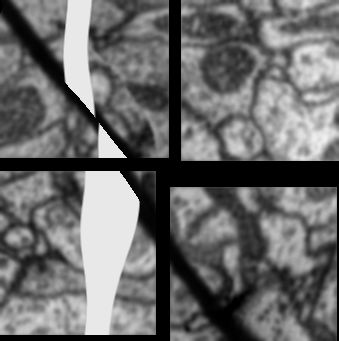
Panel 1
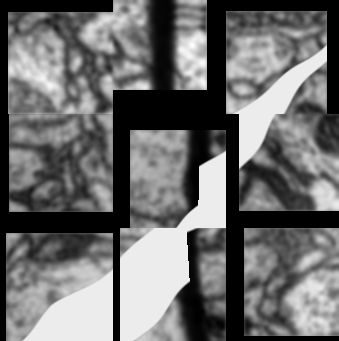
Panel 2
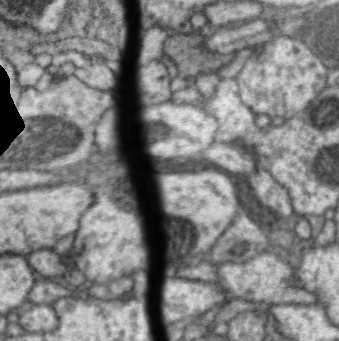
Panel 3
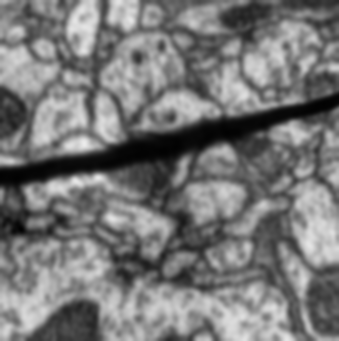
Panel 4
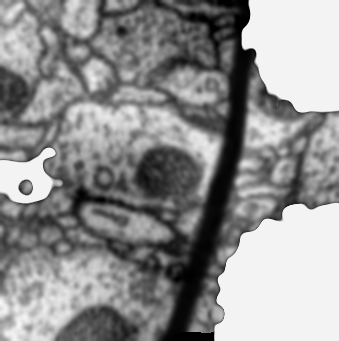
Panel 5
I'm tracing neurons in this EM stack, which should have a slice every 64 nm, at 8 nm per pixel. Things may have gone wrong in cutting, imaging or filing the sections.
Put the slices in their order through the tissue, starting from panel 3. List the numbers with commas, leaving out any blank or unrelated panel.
3, 4, 5, 2, 1

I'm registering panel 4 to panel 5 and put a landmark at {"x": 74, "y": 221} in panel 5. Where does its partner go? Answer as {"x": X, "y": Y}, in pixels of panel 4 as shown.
{"x": 57, "y": 204}

